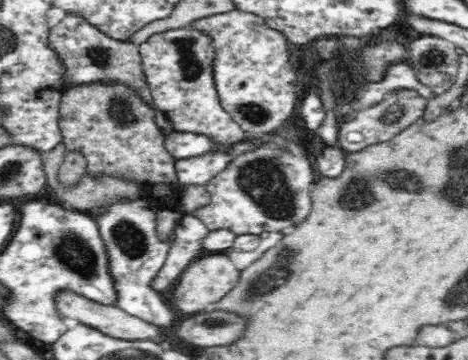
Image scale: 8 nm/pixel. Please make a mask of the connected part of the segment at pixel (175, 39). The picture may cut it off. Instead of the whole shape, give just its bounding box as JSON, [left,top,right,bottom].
[139,25,247,148]

